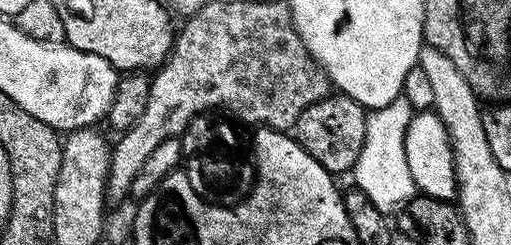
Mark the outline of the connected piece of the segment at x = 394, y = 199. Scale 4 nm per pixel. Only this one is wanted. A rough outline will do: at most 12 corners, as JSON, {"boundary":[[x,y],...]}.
{"boundary":[[365,109],[354,184],[383,214],[417,188],[405,157],[408,118]]}

